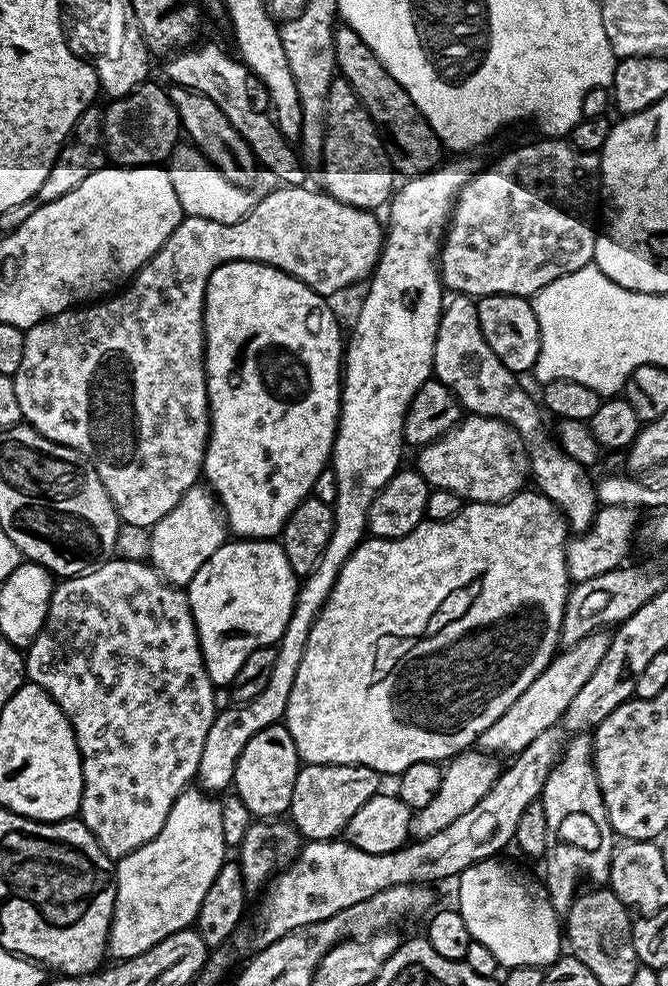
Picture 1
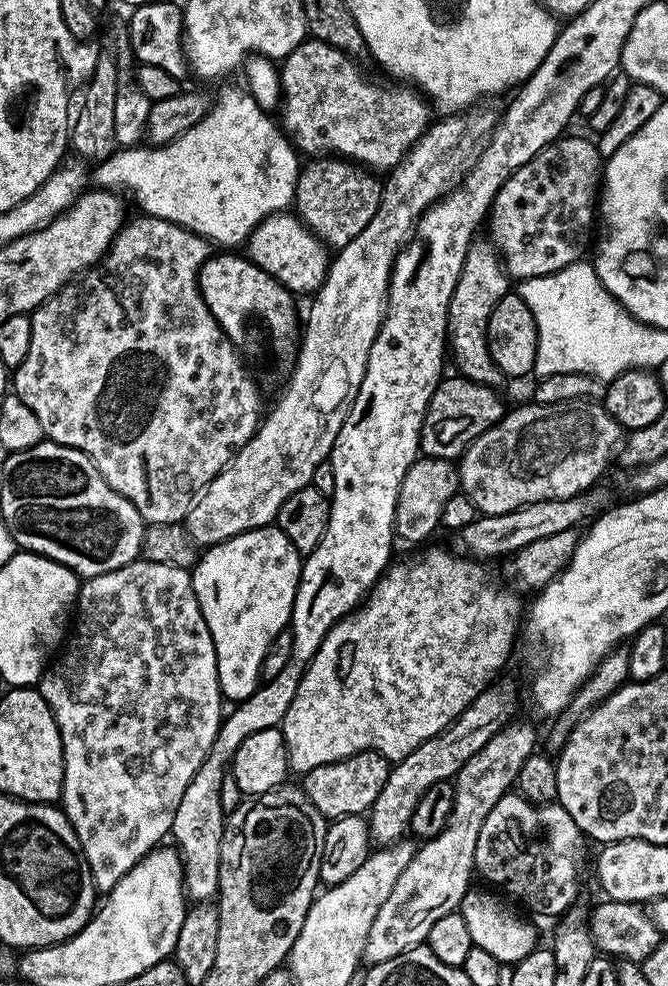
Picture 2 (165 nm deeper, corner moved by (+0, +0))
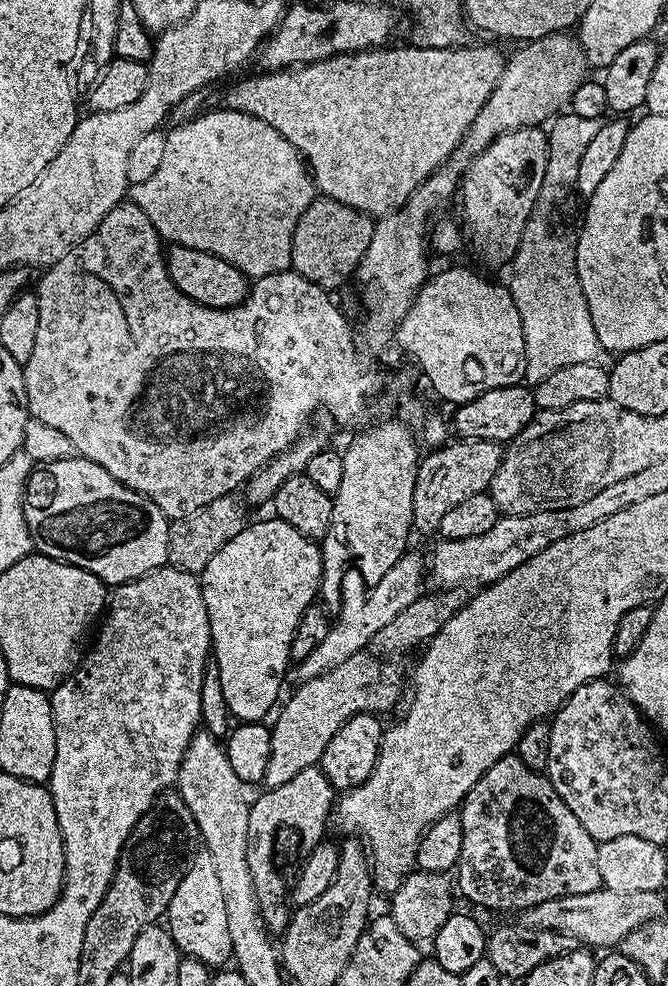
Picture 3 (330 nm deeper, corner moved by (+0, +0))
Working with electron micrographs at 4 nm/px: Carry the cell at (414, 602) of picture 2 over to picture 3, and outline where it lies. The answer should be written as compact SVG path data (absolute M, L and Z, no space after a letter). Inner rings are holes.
M362 651L357 656L346 658L346 662L334 666L329 672L303 681L299 687L288 701L283 701L284 709L282 704L279 709L280 717L277 718L276 724L271 725L270 760L266 762L266 772L262 781L265 789L282 786L282 782L290 782L294 774L319 765L322 750L326 750L330 738L334 738L334 730L341 728L351 716L356 716L359 712L385 714L384 712L390 711L400 696L400 676L392 672L388 662L381 662L375 655Z

